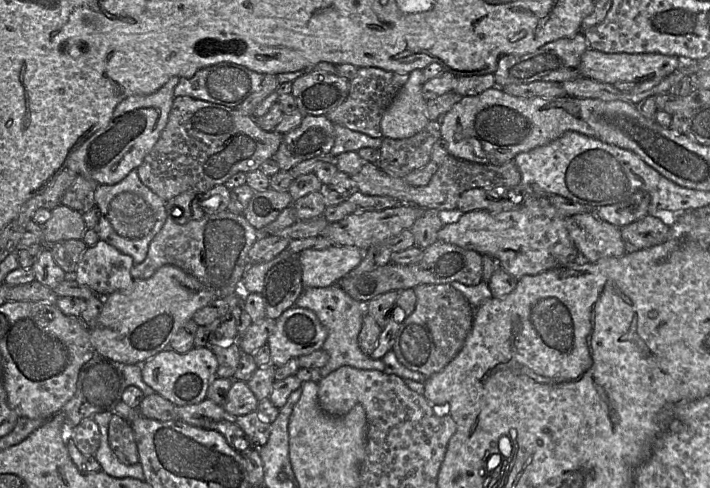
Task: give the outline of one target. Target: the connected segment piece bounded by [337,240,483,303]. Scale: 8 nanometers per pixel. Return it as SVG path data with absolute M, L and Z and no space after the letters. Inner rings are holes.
M437 240L423 249L423 258L418 263L394 264L388 263L375 270L357 275L346 275L337 285L350 297L364 303L383 293L396 290L414 289L420 284L450 284L457 281L467 286L478 285L483 280L483 256L474 251L457 245Z

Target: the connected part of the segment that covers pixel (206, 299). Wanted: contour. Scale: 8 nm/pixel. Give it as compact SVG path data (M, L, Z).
M173 265L160 267L148 279L134 279L132 285L103 298L97 325L90 329L96 354L124 365L143 364L169 348L171 340L195 313L217 299L214 292L194 276Z

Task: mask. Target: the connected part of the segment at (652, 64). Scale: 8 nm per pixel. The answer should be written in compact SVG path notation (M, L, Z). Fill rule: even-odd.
M589 49L582 55L579 70L581 77L596 80L602 83L615 85L618 82L632 82L642 84L647 82L659 82L664 77L672 74L680 65L677 56L663 55L659 53L603 53Z

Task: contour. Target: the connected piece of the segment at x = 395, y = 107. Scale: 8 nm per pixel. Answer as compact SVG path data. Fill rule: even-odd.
M413 70L409 75L408 81L383 115L383 137L409 138L419 133L429 122L427 101L422 94L423 70Z

